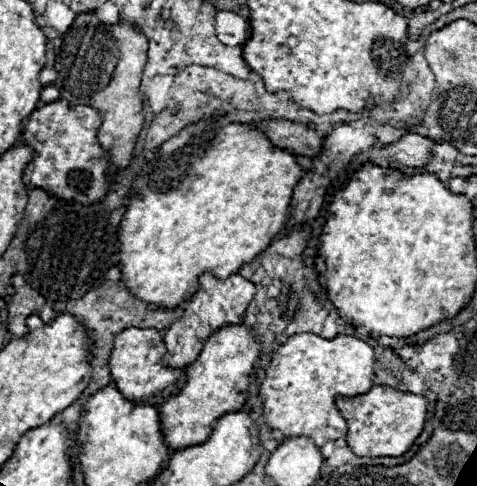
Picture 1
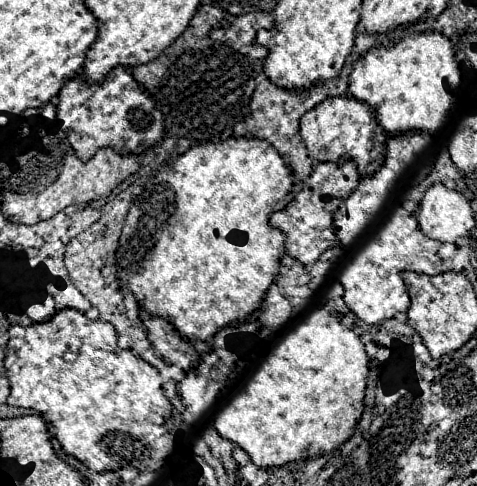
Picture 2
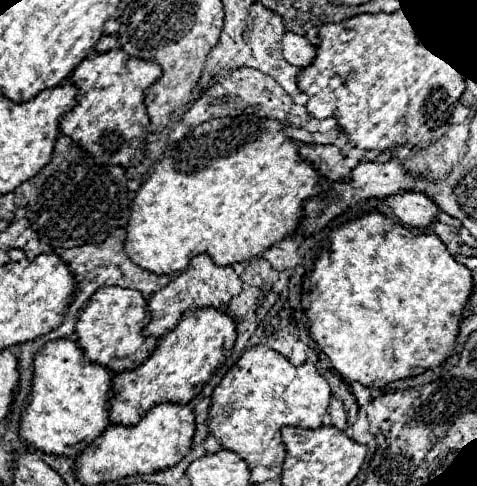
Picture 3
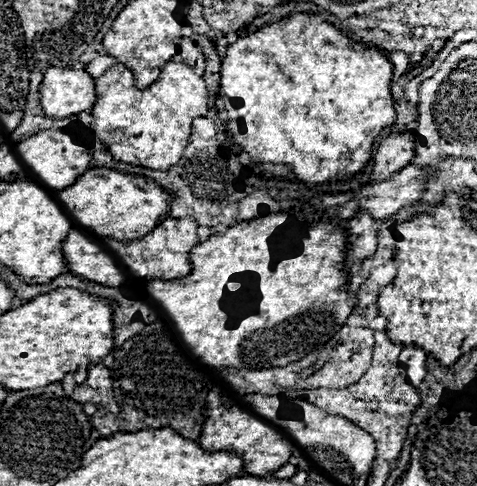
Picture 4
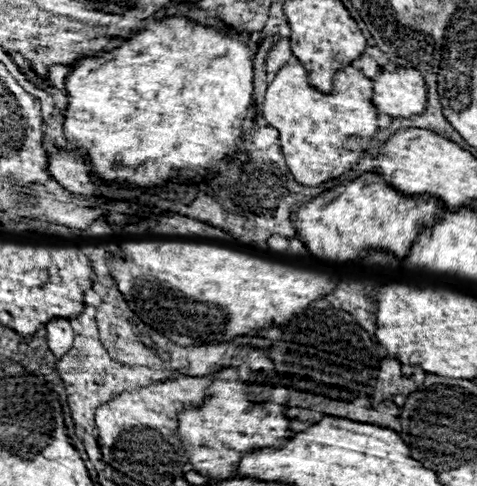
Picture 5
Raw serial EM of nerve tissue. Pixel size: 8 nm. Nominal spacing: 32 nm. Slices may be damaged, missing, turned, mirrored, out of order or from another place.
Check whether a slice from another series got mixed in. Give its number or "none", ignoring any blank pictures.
none

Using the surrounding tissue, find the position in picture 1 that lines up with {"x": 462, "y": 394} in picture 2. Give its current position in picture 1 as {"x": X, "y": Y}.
{"x": 472, "y": 417}

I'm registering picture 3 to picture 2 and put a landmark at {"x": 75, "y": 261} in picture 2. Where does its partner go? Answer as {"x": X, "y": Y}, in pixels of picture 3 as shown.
{"x": 252, "y": 77}

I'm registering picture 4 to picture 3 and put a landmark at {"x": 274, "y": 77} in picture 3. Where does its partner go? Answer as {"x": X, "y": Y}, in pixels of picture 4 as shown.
{"x": 374, "y": 357}

